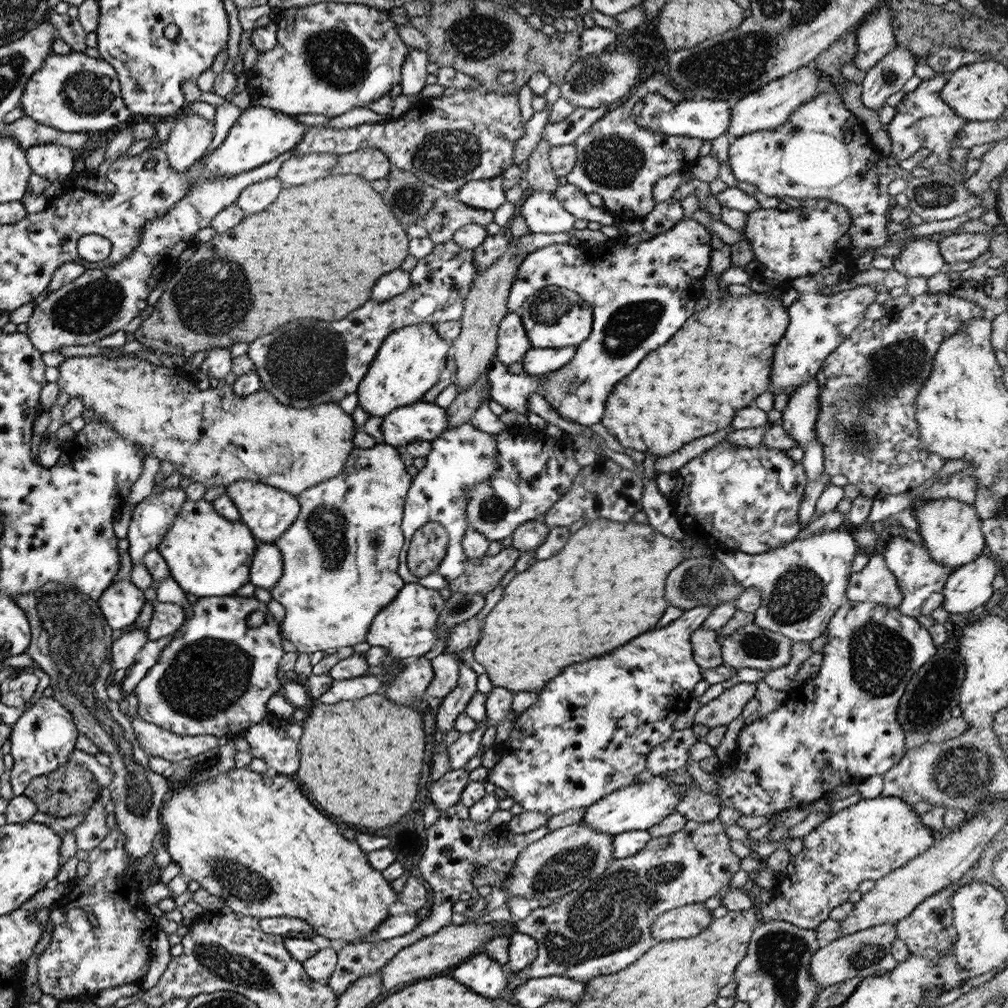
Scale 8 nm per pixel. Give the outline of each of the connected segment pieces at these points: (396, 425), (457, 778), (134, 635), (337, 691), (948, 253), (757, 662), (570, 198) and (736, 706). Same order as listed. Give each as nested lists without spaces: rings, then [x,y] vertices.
[[[418,401],[396,408],[384,417],[382,442],[395,447],[433,441],[448,429],[448,411],[436,403]]]
[[[464,769],[451,770],[434,782],[431,790],[431,800],[442,810],[459,802],[462,790],[471,780],[469,772]]]
[[[134,628],[115,640],[111,647],[111,674],[132,667],[138,652],[149,641],[146,628]]]
[[[364,675],[354,679],[334,681],[332,687],[320,696],[317,703],[334,704],[346,700],[358,700],[376,694],[383,686],[382,678]]]
[[[950,232],[938,242],[940,255],[946,264],[968,262],[978,258],[989,249],[992,236],[980,232]]]
[[[752,622],[730,637],[717,632],[724,666],[754,668],[766,672],[785,666],[791,658],[793,642],[784,636],[756,627]]]
[[[567,183],[565,186],[559,186],[555,194],[564,209],[570,212],[577,220],[588,220],[604,226],[616,224],[610,213],[603,207],[594,208],[594,206],[591,206],[586,197],[587,194],[572,184]]]
[[[740,682],[735,684],[710,703],[701,706],[694,714],[693,724],[704,724],[709,728],[730,724],[732,720],[742,714],[744,706],[756,697],[756,692],[756,683]]]

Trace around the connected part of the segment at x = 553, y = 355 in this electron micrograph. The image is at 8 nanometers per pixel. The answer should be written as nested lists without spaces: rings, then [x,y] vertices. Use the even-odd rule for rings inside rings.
[[[578,345],[562,348],[532,348],[522,358],[524,373],[540,376],[566,366],[576,356]]]

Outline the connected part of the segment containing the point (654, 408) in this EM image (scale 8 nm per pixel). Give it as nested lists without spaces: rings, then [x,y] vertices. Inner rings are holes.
[[[776,290],[773,293],[768,292],[768,296],[764,293],[752,293],[749,296],[740,294],[740,296],[731,295],[724,299],[713,298],[706,308],[696,311],[692,316],[689,316],[684,326],[664,346],[656,348],[648,356],[645,356],[644,360],[641,360],[640,364],[632,372],[628,373],[628,376],[625,376],[613,386],[612,392],[606,401],[605,416],[600,423],[607,428],[610,434],[619,440],[619,443],[627,451],[634,452],[641,457],[647,453],[661,457],[666,456],[676,452],[676,450],[682,448],[688,442],[692,442],[692,440],[725,429],[733,422],[732,420],[734,420],[736,412],[746,407],[755,406],[755,399],[770,388],[772,360],[774,360],[776,344],[782,340],[782,336],[784,336],[784,332],[788,328],[788,320],[790,320],[788,306],[782,302],[781,295],[782,291]]]

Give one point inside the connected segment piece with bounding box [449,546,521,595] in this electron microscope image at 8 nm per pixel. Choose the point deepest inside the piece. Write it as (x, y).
(483, 574)

